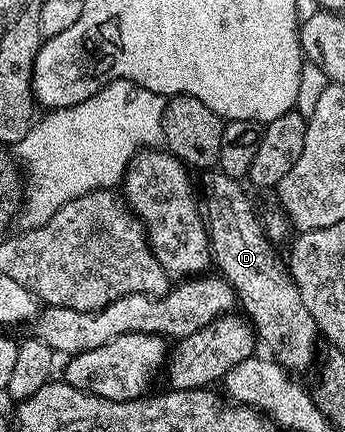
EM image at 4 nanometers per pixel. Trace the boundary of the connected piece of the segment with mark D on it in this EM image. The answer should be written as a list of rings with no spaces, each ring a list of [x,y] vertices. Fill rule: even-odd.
[[[217,169],[207,170],[203,175],[206,176],[202,183],[200,179],[200,214],[206,220],[206,232],[210,235],[213,266],[234,288],[237,302],[243,307],[241,310],[248,316],[257,338],[266,342],[274,362],[291,373],[306,371],[309,367],[311,370],[320,351],[318,326],[304,306],[287,264],[278,260],[275,244],[264,227],[262,231],[253,205],[246,200],[243,184]]]

